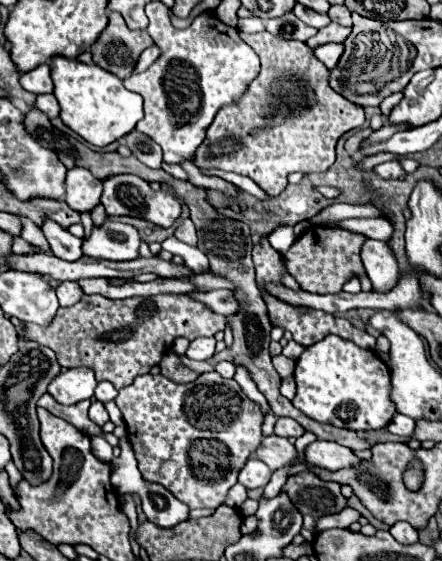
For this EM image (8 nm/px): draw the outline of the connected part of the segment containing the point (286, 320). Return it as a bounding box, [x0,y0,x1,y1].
[264,295,376,349]

